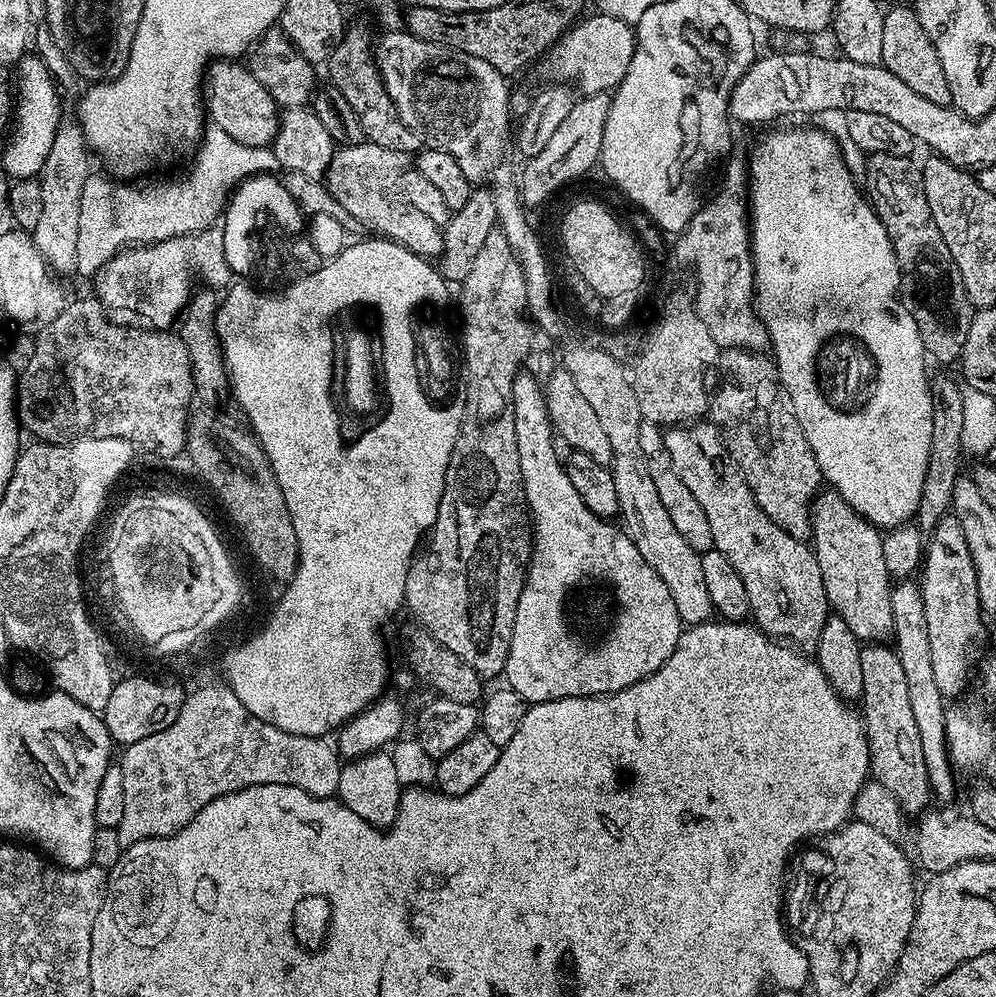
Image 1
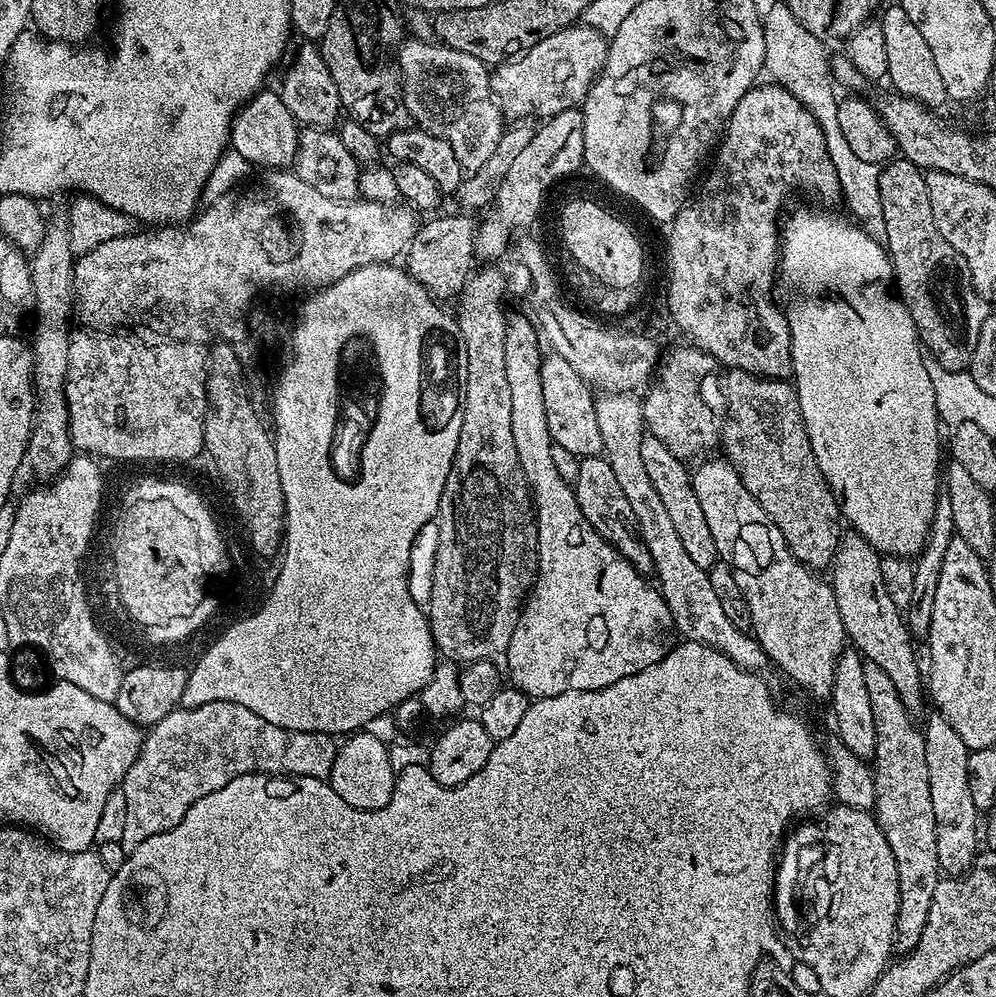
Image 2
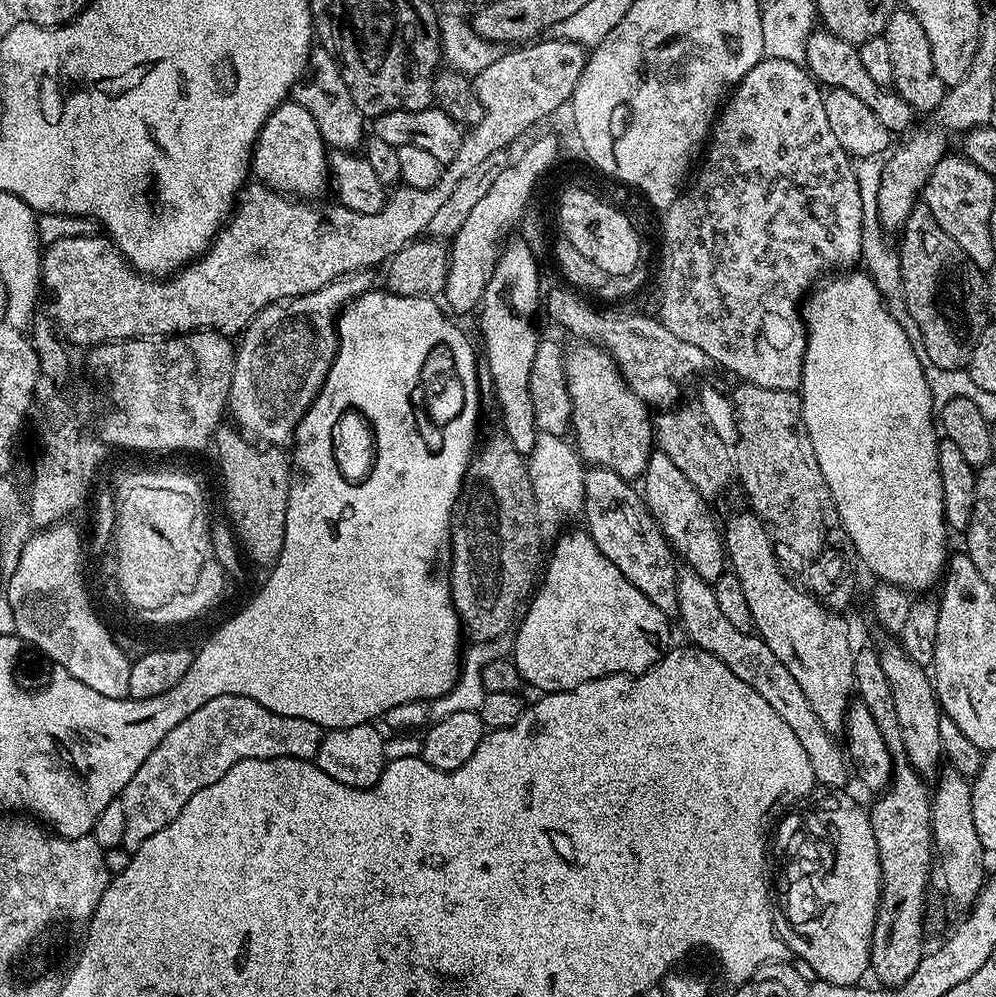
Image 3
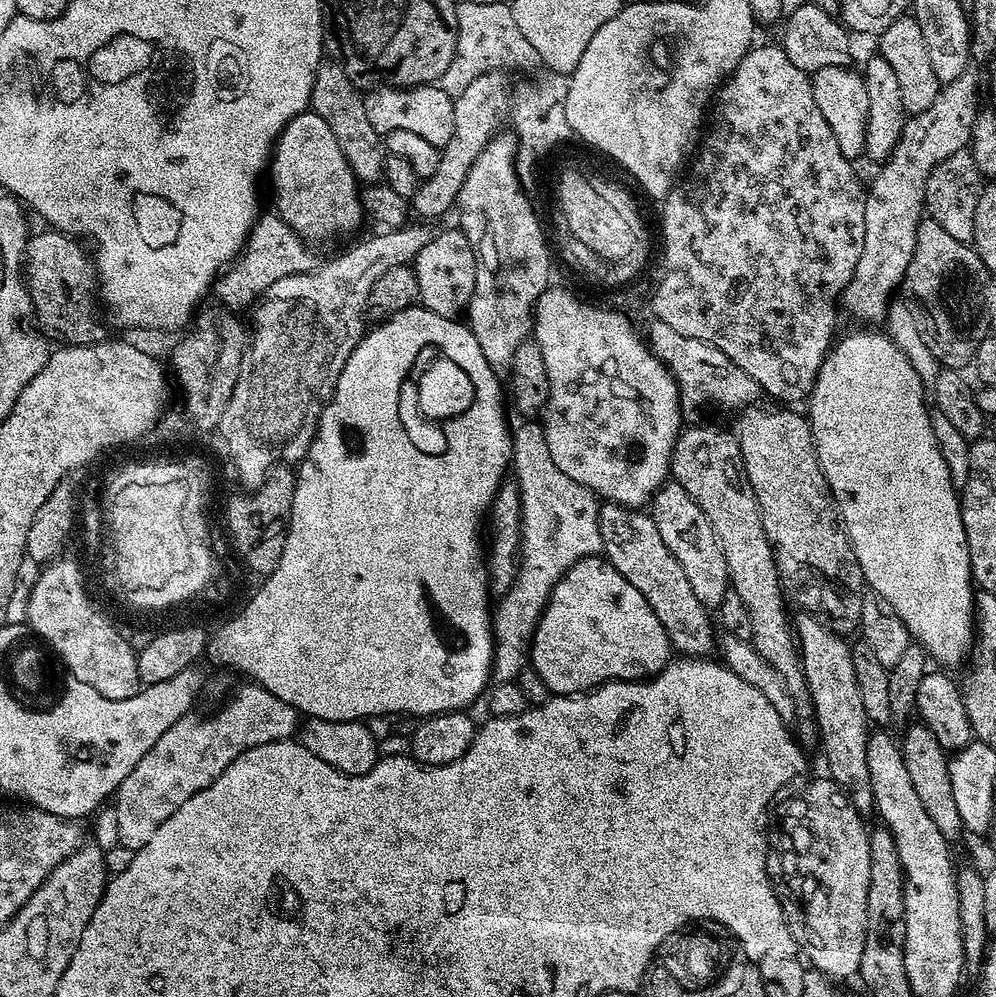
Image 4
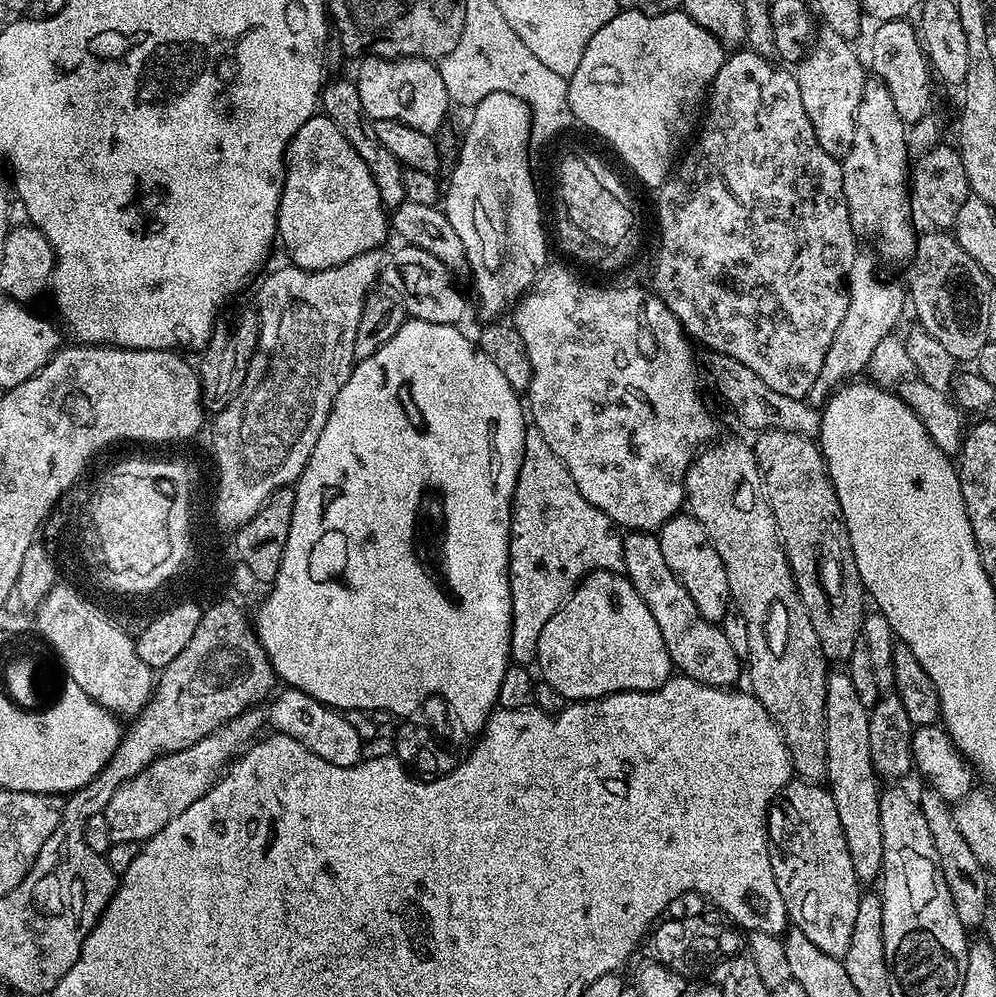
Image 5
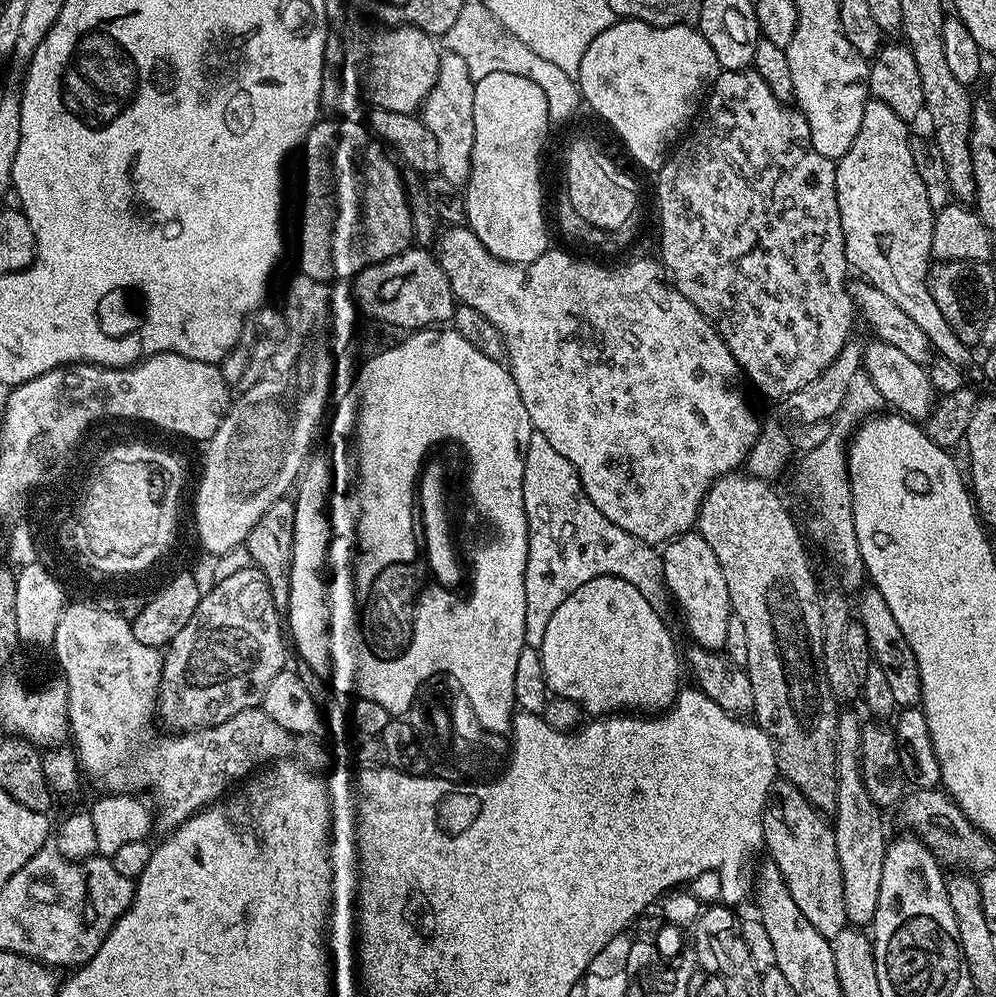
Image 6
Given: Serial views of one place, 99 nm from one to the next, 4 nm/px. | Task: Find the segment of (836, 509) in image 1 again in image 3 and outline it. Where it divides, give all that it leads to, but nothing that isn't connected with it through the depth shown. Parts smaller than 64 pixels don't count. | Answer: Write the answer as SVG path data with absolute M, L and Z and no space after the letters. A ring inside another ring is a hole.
M899 643L879 645L878 651L882 670L886 673L886 682L890 682L890 694L894 694L894 710L898 713L898 726L902 733L902 746L906 750L906 758L925 781L935 781L941 771L945 755L940 729L942 709L940 701L936 699L933 677L927 667L912 661Z

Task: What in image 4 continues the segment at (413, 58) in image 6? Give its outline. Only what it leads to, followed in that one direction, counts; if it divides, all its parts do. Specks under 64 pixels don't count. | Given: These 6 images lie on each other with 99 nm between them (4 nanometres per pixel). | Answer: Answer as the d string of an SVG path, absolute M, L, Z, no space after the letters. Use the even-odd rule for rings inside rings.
M419 84L417 88L381 86L364 96L364 105L370 126L382 134L390 130L410 130L441 150L454 134L454 99L436 84Z

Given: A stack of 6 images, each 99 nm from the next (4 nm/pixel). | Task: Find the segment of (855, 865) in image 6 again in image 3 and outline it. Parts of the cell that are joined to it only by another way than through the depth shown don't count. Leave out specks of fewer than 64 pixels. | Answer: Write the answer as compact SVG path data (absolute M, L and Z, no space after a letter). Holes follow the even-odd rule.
M751 510L743 511L729 518L728 525L723 525L722 535L727 563L734 569L738 582L742 582L746 603L750 605L753 629L798 681L822 726L833 734L843 733L848 705L856 691L856 652L845 617L821 604L781 568L764 521Z

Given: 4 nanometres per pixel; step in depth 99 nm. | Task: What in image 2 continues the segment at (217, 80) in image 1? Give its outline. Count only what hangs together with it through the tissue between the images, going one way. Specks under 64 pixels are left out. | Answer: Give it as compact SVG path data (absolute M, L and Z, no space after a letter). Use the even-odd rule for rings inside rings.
M261 90L236 113L232 120L231 151L242 154L249 166L263 170L284 170L296 163L300 128L296 119L282 106L279 91Z

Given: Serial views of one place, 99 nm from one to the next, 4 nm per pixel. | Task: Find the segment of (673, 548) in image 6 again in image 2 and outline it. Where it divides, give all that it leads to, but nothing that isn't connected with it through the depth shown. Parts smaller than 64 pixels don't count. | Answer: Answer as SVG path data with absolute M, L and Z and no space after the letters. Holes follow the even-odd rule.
M646 434L642 438L642 462L646 466L650 482L654 482L654 490L658 490L658 498L662 498L669 517L674 522L674 531L678 533L686 554L690 554L691 560L697 566L702 566L706 570L714 567L718 562L714 534L710 534L710 526L702 514L698 494L694 494L692 477L685 461L674 458L674 454L670 454L670 450L666 450L666 446L658 442L658 438Z

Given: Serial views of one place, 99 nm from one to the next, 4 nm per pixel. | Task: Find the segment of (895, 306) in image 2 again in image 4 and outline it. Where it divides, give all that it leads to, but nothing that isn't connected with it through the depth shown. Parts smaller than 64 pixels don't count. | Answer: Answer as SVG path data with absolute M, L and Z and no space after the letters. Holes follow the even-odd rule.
M852 332L833 343L829 353L825 356L819 374L816 375L816 385L812 387L810 399L807 401L807 419L812 425L812 441L816 443L818 462L824 471L828 489L832 491L832 498L836 501L840 513L840 522L844 526L844 533L852 544L854 554L858 558L858 566L862 566L864 583L875 595L886 598L890 606L894 606L894 614L902 618L909 637L925 649L927 655L937 660L937 665L960 664L968 656L968 651L973 651L974 641L978 633L974 623L974 581L970 554L966 547L966 530L962 526L960 513L960 498L958 490L952 484L950 470L946 470L946 458L942 458L940 444L934 438L930 408L924 405L926 400L926 386L915 373L911 362L903 356L902 350L894 341L880 332Z

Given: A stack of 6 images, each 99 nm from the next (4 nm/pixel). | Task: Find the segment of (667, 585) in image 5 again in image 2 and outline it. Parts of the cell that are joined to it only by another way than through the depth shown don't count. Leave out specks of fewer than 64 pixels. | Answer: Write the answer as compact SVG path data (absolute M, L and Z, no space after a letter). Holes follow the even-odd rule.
M603 455L583 457L576 465L576 479L574 481L578 506L582 506L582 514L586 514L586 522L610 542L622 554L634 570L645 574L653 571L650 550L642 542L639 532L636 530L636 519L634 510L630 510L630 501L626 494L622 494L622 486L618 486L618 478L614 470L610 470L610 462Z

